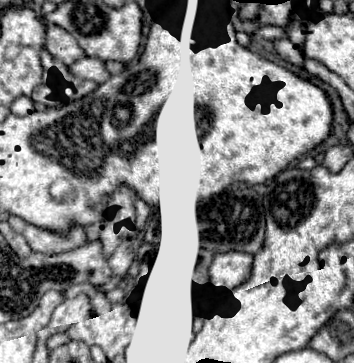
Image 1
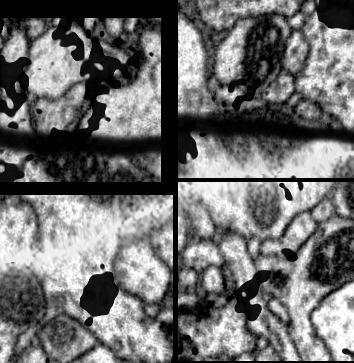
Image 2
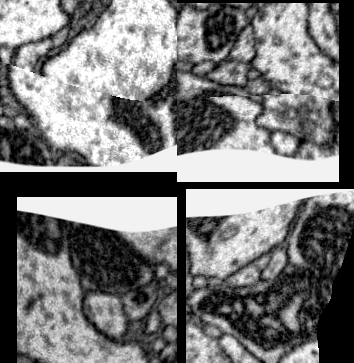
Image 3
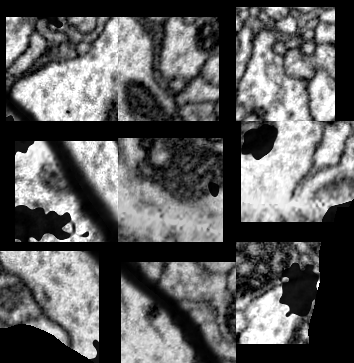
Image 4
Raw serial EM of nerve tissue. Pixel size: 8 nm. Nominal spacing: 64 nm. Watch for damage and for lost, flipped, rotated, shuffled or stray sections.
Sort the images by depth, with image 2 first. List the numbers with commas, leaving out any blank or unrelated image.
2, 3, 1, 4

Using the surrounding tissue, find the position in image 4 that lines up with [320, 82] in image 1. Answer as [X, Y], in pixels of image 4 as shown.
[24, 77]

